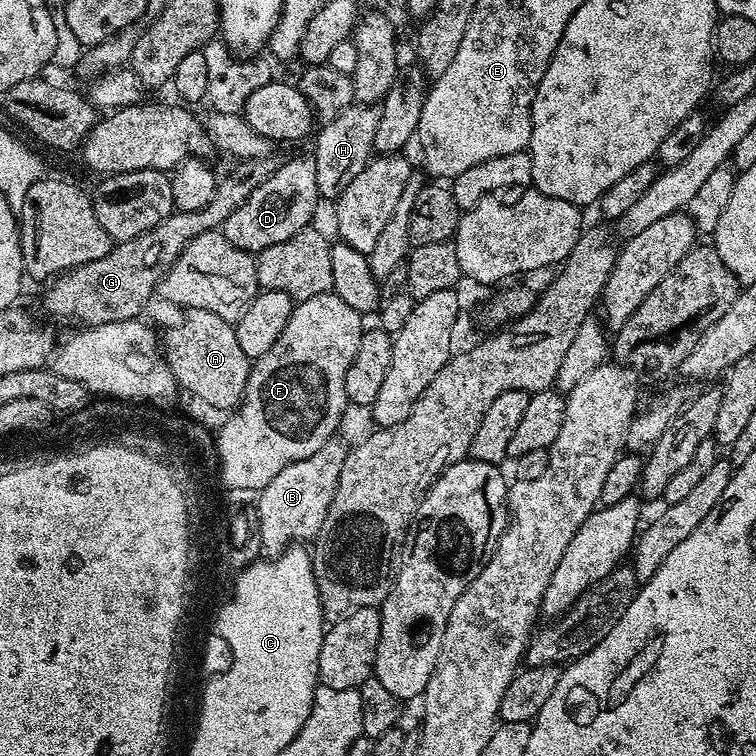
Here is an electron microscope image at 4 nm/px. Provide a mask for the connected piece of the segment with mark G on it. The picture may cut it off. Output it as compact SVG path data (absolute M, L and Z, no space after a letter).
M275 155L261 160L239 161L229 176L221 175L216 182L214 198L202 206L202 210L189 212L173 211L161 224L154 226L138 238L121 240L102 258L86 262L68 272L61 272L47 285L44 292L44 308L56 320L77 320L80 326L105 324L106 322L126 322L135 320L140 311L157 295L160 277L169 264L180 256L180 251L198 234L223 229L226 218L254 194L254 190L266 178L274 174L278 167Z

